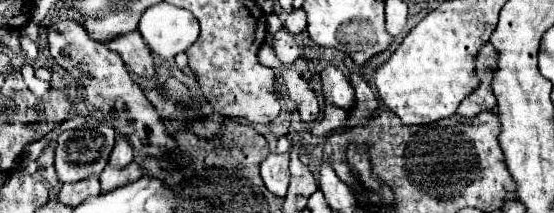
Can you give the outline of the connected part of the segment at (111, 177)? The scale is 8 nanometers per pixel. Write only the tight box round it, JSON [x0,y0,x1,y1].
[100,161,144,193]

